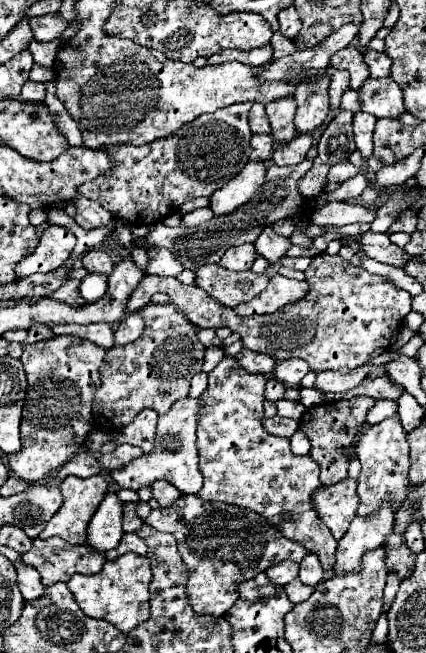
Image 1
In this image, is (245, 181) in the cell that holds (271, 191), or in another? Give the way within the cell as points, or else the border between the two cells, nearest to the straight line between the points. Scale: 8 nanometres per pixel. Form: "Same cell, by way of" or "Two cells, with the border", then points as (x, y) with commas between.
Two cells, with the border (214, 217), (231, 214), (236, 211), (236, 208), (240, 208), (242, 204), (251, 200), (252, 196), (260, 189), (260, 186), (264, 185), (268, 169)

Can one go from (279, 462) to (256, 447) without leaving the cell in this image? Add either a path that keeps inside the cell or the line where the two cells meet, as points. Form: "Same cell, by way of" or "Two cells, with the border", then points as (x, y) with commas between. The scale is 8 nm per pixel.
Same cell, by way of (271, 464)

